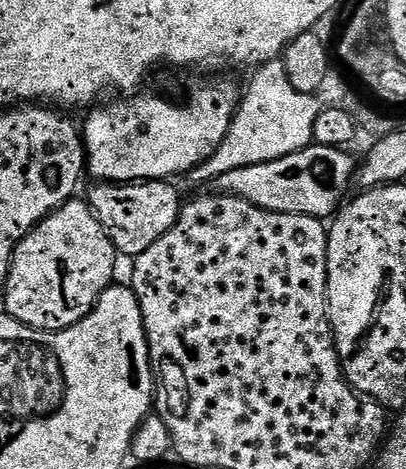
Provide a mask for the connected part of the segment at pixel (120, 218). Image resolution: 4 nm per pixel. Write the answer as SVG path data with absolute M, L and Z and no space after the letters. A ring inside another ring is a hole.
M104 181L91 184L88 200L90 209L100 219L100 227L112 239L115 250L123 258L138 257L160 235L164 235L176 223L178 214L182 212L183 198L178 198L177 184L165 181L139 181L137 183L115 183ZM126 256L126 257L125 257Z

